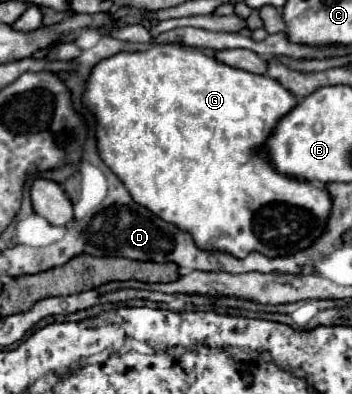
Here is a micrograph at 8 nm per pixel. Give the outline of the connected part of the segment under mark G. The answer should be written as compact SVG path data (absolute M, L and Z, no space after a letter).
M164 43L164 45L152 45L144 51L122 51L112 57L102 59L92 67L90 77L84 83L84 95L82 95L84 107L92 111L96 117L96 143L98 143L98 153L102 161L120 177L120 181L126 185L130 191L132 199L158 217L162 217L168 223L178 225L182 231L192 233L196 245L200 249L208 251L228 251L234 257L246 257L250 251L260 251L268 257L278 257L278 255L290 255L300 249L306 249L312 245L312 241L320 235L320 231L326 227L330 209L332 209L332 197L322 185L308 183L308 181L298 181L286 175L280 175L274 171L270 165L268 157L260 151L262 143L266 143L268 135L272 133L272 127L276 127L276 119L280 115L286 115L294 105L296 99L286 91L276 79L270 79L268 75L254 75L244 69L236 69L230 65L220 63L212 53L198 51L198 49L186 49L182 43Z

